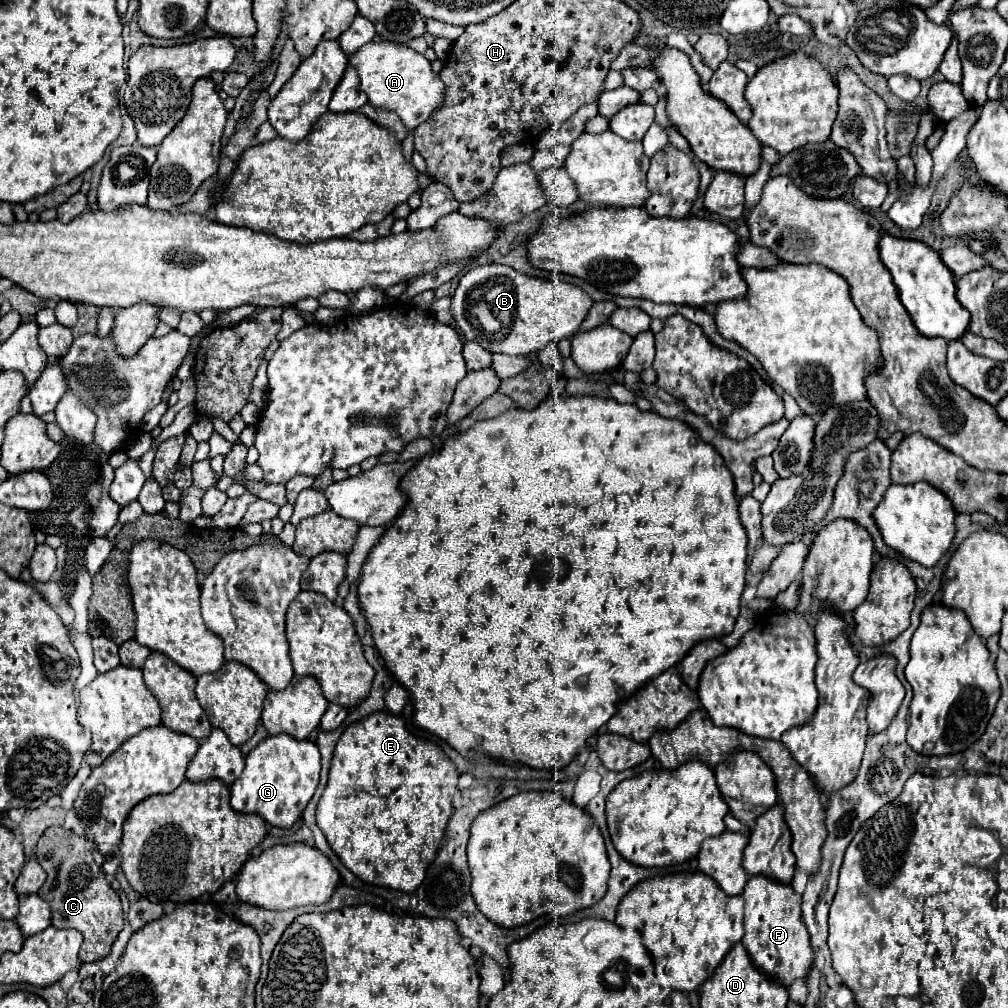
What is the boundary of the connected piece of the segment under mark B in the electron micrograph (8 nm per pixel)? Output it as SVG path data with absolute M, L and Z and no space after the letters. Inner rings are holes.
M488 264L488 266L472 268L462 276L452 296L452 316L456 328L460 330L460 334L464 334L464 340L478 342L488 352L518 356L518 354L538 352L550 342L572 338L580 328L582 320L586 318L592 304L594 304L592 298L582 288L562 281L559 275L555 276L555 280L540 280L540 278L530 278L526 274L520 274L510 266Z

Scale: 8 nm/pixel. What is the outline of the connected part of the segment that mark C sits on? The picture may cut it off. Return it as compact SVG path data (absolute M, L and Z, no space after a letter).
M60 826L50 828L36 846L36 858L48 874L48 880L40 888L40 896L52 904L52 924L56 928L74 928L84 934L84 944L80 948L82 962L96 962L108 956L124 926L120 898L104 880L102 864L90 846L92 844L84 836Z

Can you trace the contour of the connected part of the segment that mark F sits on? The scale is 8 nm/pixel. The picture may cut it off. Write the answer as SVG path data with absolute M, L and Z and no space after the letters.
M752 876L742 892L742 898L746 932L742 944L754 966L768 974L770 980L776 980L786 988L794 980L806 978L814 964L814 952L810 946L810 932L802 922L802 898L792 890L790 884L780 884L766 876Z

